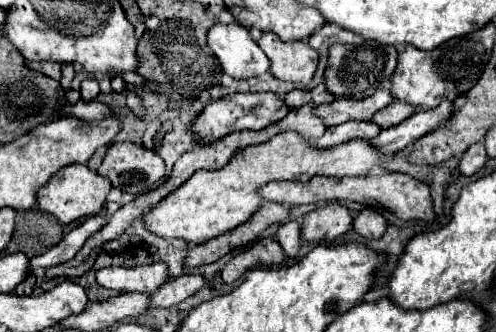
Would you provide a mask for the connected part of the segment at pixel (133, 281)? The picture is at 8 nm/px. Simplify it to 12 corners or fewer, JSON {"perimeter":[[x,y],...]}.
{"perimeter":[[160,261],[132,269],[104,267],[96,281],[112,291],[150,295],[168,269]]}

